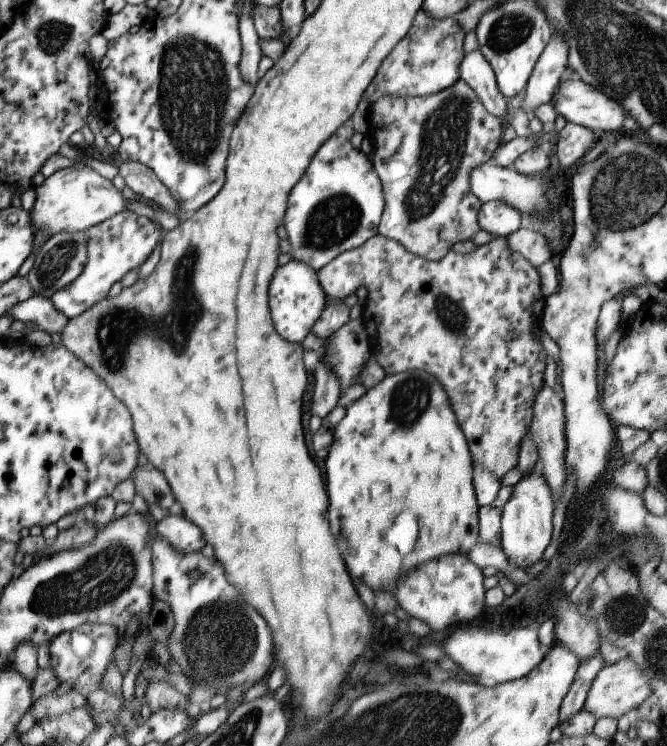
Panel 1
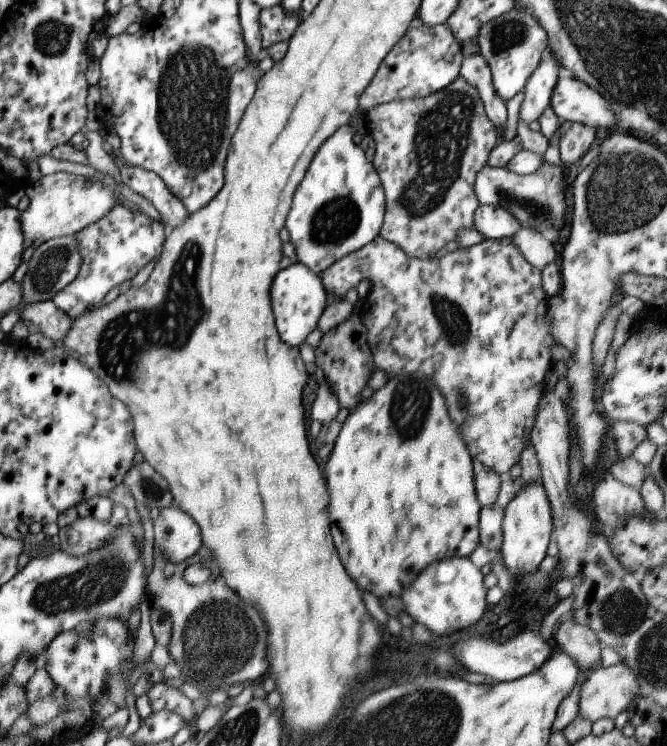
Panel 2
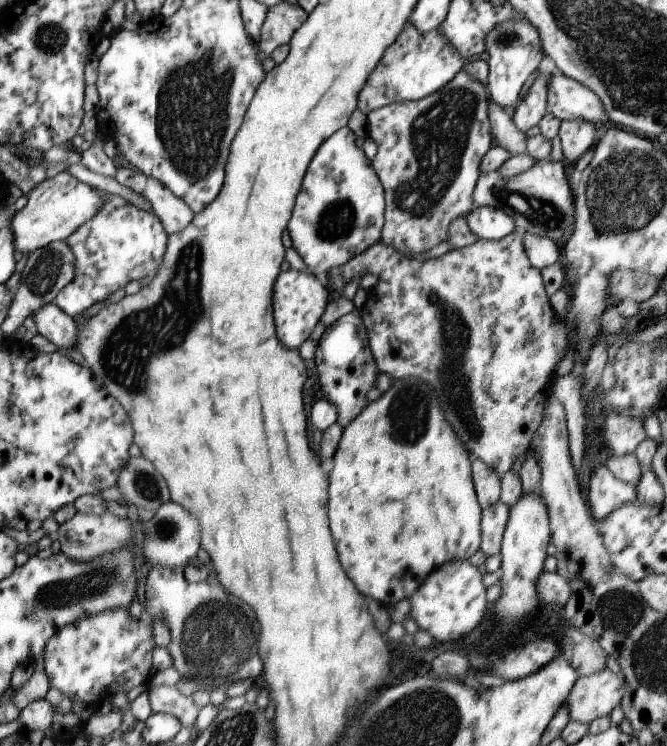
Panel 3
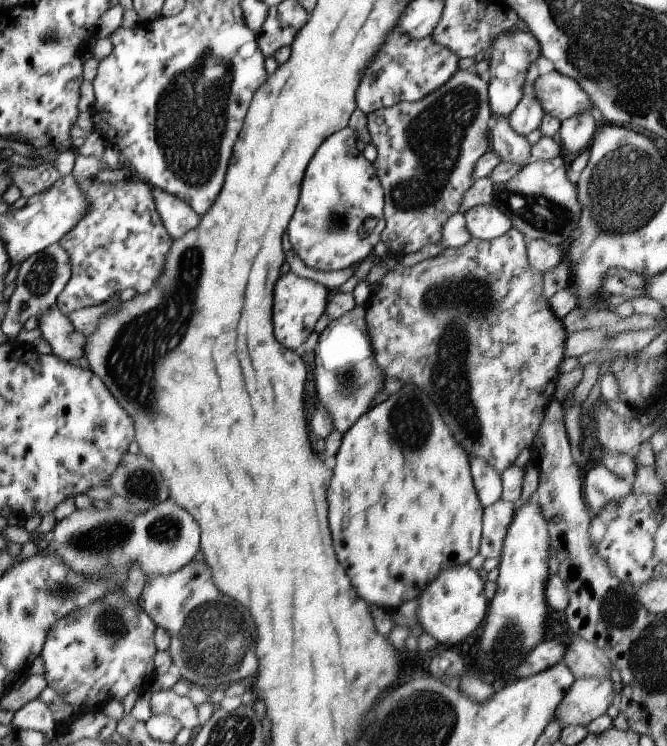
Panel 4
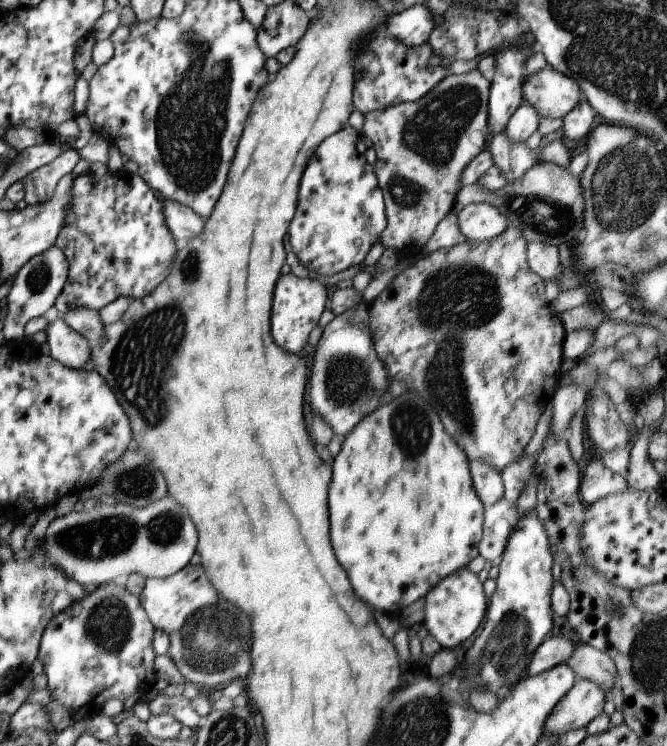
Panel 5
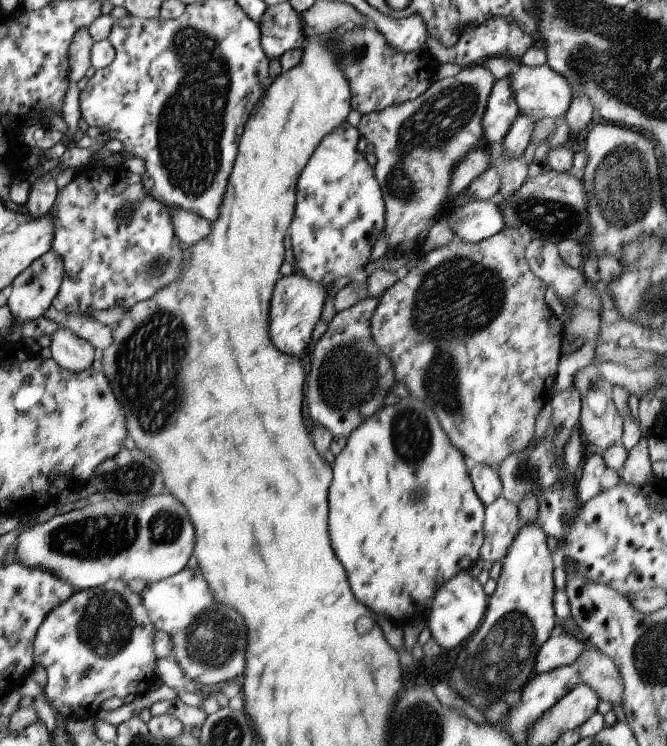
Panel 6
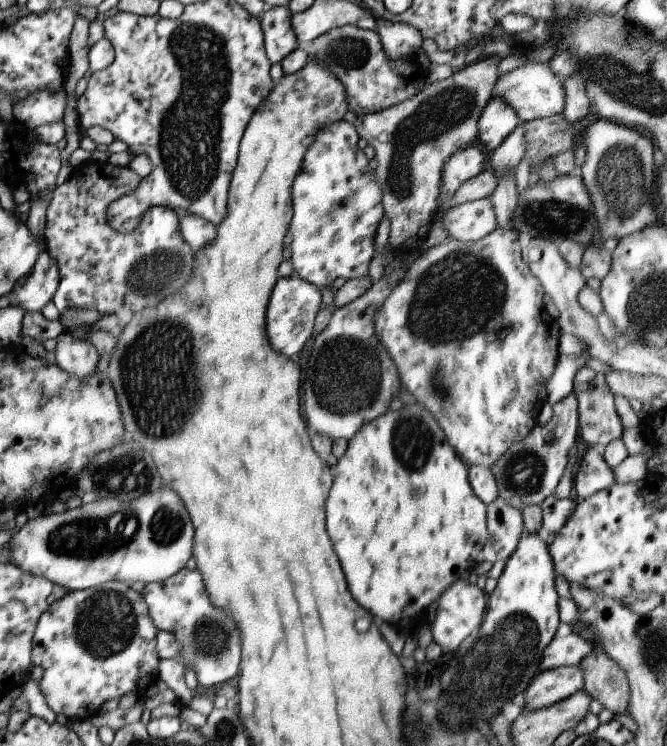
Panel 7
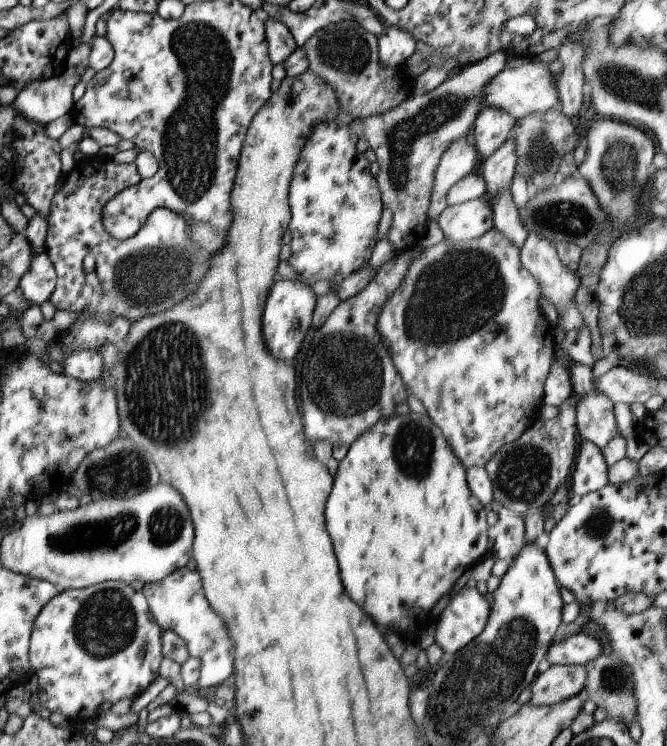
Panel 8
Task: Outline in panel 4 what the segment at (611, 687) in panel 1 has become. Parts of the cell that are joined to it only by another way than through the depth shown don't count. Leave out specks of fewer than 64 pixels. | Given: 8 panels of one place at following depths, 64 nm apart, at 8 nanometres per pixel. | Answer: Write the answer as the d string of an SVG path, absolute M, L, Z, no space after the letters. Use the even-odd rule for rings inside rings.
M579 678L565 692L557 704L555 720L561 730L569 726L589 726L595 718L607 714L607 706L615 702L611 680L607 678Z

